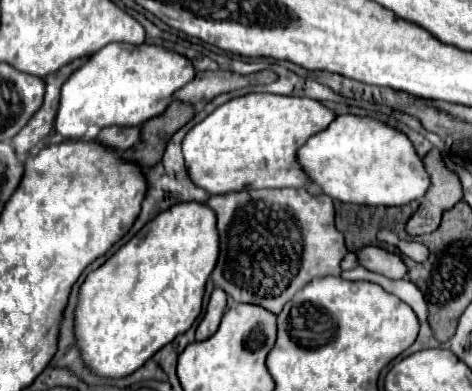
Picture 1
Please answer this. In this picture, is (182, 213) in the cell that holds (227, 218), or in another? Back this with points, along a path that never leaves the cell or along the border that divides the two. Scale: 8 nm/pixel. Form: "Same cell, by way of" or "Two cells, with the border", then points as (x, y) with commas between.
Two cells, with the border (206, 203), (216, 213), (217, 227), (219, 230), (220, 237), (218, 261), (210, 278)

